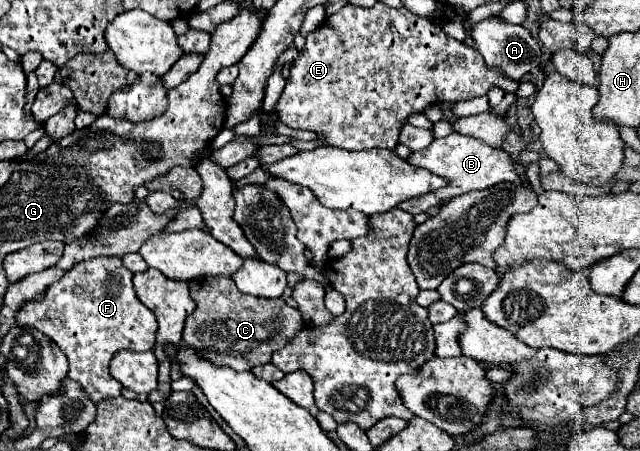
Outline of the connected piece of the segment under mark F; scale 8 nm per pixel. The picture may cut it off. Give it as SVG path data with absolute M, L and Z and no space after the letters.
M94 257L90 261L82 261L74 265L70 271L64 273L62 279L58 279L54 285L48 287L46 297L42 301L28 301L24 307L16 313L16 325L28 325L36 327L64 351L64 355L70 361L70 373L68 377L82 383L86 393L92 397L94 403L102 401L104 397L118 397L122 393L120 381L116 381L110 375L110 359L120 349L132 349L132 351L150 351L156 343L156 317L146 305L142 305L136 297L134 285L132 285L132 273L122 265L120 257Z

